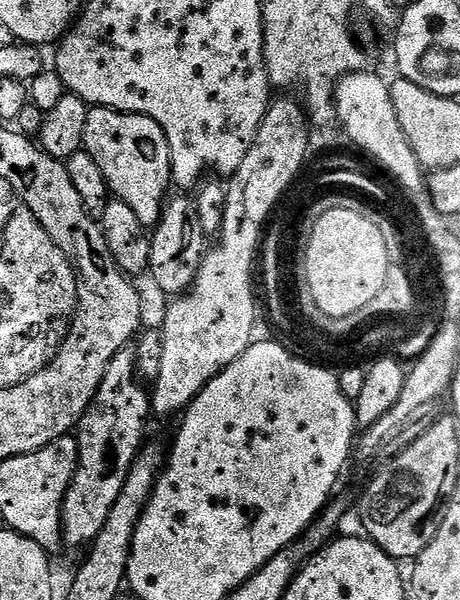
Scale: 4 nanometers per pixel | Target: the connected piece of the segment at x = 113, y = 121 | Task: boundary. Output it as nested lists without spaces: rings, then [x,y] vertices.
[[[92,107],[86,117],[83,150],[88,151],[90,157],[94,157],[94,161],[98,164],[98,169],[102,169],[108,182],[109,192],[115,198],[126,201],[126,205],[130,205],[130,209],[134,209],[138,221],[142,221],[145,227],[155,228],[170,195],[168,187],[173,186],[170,145],[166,141],[166,133],[162,133],[158,121],[145,115],[129,115],[122,111],[111,111],[109,107]]]

